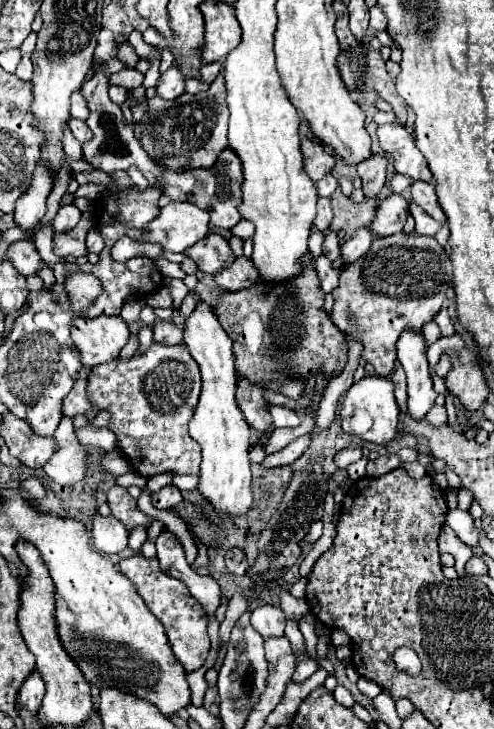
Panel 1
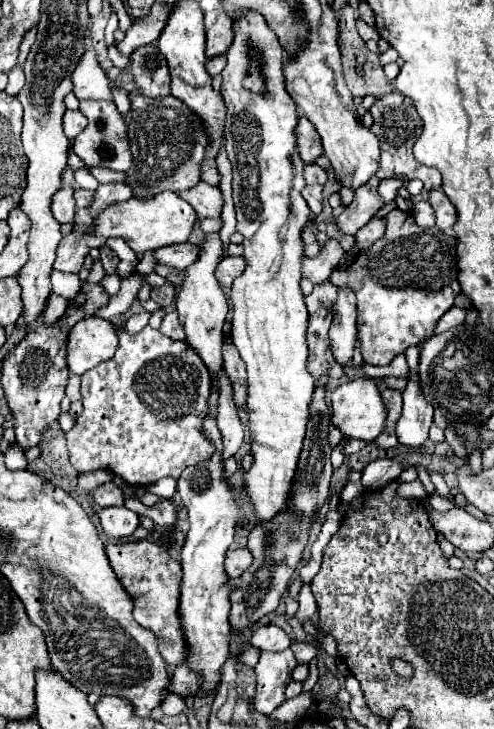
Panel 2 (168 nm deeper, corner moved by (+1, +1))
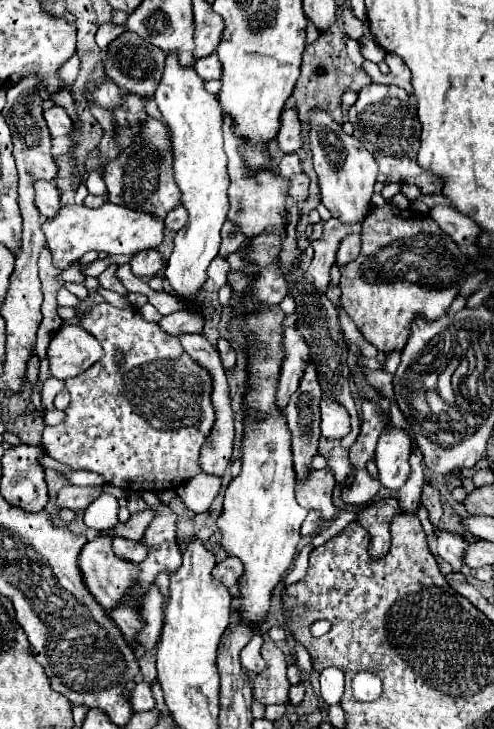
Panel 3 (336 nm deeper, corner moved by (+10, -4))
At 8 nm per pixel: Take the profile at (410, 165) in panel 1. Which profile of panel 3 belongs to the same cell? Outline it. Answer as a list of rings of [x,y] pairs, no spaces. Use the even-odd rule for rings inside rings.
[[[368,85],[358,93],[358,101],[348,111],[348,121],[354,125],[356,139],[374,155],[380,165],[378,181],[382,185],[390,183],[414,183],[420,187],[422,195],[434,195],[440,191],[438,179],[428,171],[420,169],[416,163],[416,153],[420,147],[420,121],[416,117],[416,101],[404,89],[396,85]]]

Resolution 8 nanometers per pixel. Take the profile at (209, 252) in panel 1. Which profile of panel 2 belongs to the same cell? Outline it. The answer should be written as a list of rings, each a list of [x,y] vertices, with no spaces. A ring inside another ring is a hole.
[[[173,244],[173,246],[163,246],[161,250],[155,250],[153,256],[157,260],[157,264],[165,264],[177,270],[183,270],[185,266],[193,264],[197,260],[199,254],[199,246],[195,244]]]

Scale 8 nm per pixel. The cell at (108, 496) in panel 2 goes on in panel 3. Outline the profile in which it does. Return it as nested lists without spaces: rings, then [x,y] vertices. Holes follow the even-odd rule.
[[[66,485],[58,493],[58,507],[62,509],[72,509],[72,511],[84,511],[92,499],[98,499],[102,495],[102,487],[76,487],[76,485]]]

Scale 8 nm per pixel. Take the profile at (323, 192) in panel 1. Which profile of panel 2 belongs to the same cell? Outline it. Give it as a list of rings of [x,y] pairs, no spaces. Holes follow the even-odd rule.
[[[307,164],[305,166],[305,180],[307,180],[307,184],[325,184],[327,174],[325,174],[325,170],[321,166]]]

